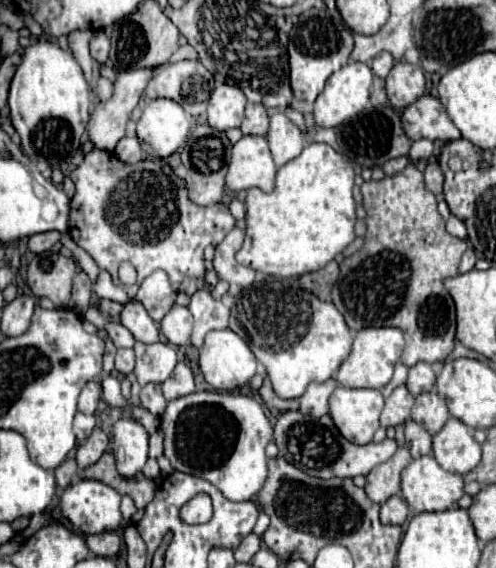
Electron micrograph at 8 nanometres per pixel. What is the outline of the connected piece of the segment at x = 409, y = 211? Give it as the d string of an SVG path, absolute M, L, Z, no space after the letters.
M408 164L398 174L384 176L380 182L364 182L360 190L364 196L368 230L364 236L364 246L356 254L344 258L344 262L340 264L340 278L332 288L332 302L340 310L352 332L380 324L400 328L406 338L406 348L400 356L402 364L414 366L420 360L430 364L442 362L454 350L456 334L454 302L444 288L444 278L458 274L458 264L468 244L446 232L446 222L438 214L436 196L426 188L424 176L416 170L414 164Z

